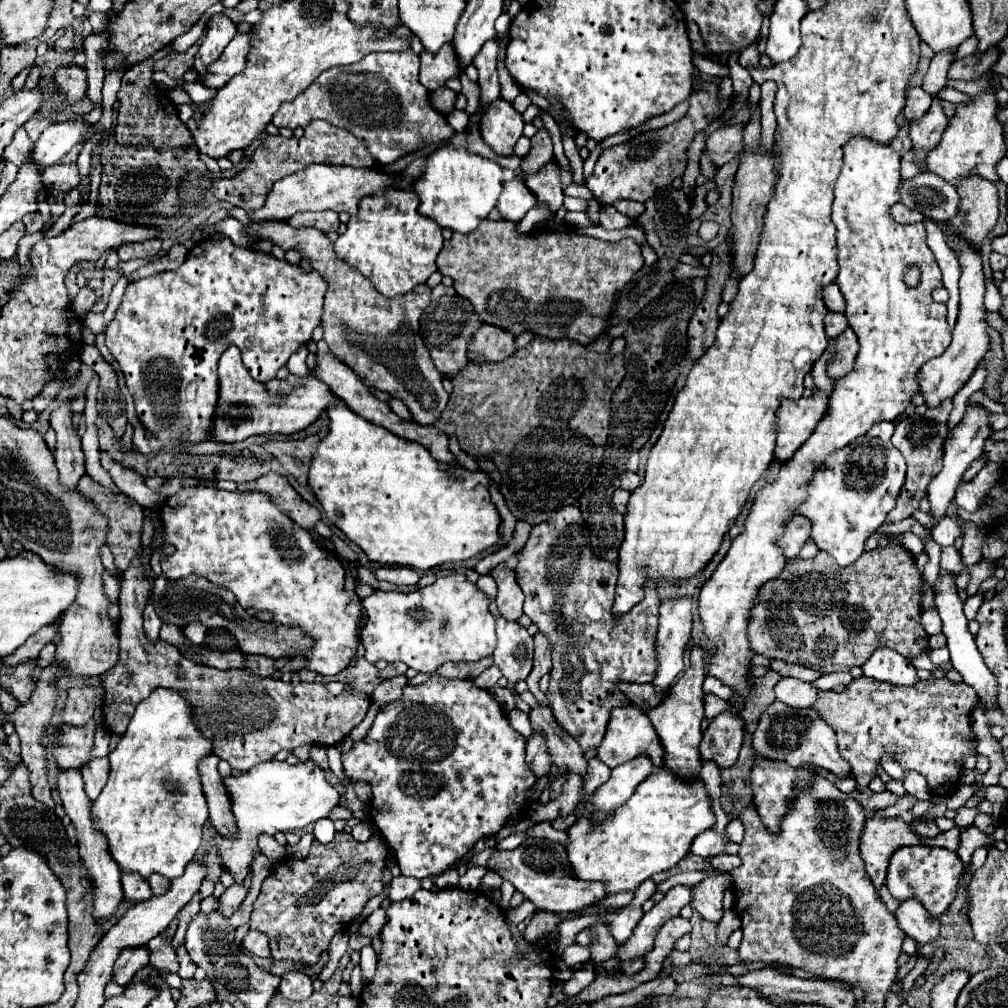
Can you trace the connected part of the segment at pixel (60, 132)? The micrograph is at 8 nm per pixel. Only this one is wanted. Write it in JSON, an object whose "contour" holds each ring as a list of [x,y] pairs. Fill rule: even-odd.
{"contour":[[[83,119],[67,121],[67,123],[55,123],[49,125],[39,139],[31,147],[31,161],[37,167],[49,167],[59,163],[61,157],[65,157],[67,151],[77,147],[87,133],[89,125],[83,123]]]}

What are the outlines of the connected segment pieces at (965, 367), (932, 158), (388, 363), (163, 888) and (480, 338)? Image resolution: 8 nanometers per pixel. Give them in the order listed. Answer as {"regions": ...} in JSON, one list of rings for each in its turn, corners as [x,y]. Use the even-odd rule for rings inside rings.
{"regions":[[[[959,243],[959,265],[961,265],[961,301],[959,301],[959,317],[957,325],[953,329],[951,345],[945,349],[943,355],[927,361],[917,375],[921,395],[925,399],[927,407],[937,407],[941,401],[951,399],[973,375],[979,361],[983,359],[985,351],[989,349],[989,337],[987,337],[987,321],[985,321],[985,307],[983,307],[983,295],[985,295],[985,277],[981,267],[981,255],[973,247],[963,247]]],[[[991,89],[979,97],[973,97],[973,103],[969,105],[957,105],[955,117],[949,121],[947,131],[943,133],[941,143],[927,153],[925,167],[929,173],[939,175],[949,185],[957,187],[963,177],[967,175],[979,175],[991,183],[999,181],[999,175],[995,171],[995,165],[1005,157],[1005,139],[1003,139],[1003,125],[997,123],[997,99],[995,89]]],[[[276,221],[263,223],[253,231],[251,225],[247,225],[245,233],[249,237],[257,235],[259,239],[269,239],[283,251],[297,249],[327,281],[329,289],[321,317],[323,341],[341,363],[353,369],[367,387],[387,391],[401,399],[415,423],[433,425],[439,419],[449,395],[441,385],[443,377],[431,367],[431,357],[423,347],[423,339],[419,339],[419,317],[431,301],[431,289],[427,285],[419,285],[403,297],[387,299],[375,291],[367,277],[337,257],[333,243],[319,229],[295,229],[287,222]]],[[[151,875],[149,885],[151,885],[151,889],[153,889],[153,893],[155,893],[155,895],[163,895],[163,893],[167,893],[167,891],[169,891],[171,881],[169,881],[169,879],[163,879],[161,875]]],[[[481,325],[471,343],[467,345],[467,359],[473,363],[499,363],[513,355],[515,337],[507,335],[503,329]]]]}

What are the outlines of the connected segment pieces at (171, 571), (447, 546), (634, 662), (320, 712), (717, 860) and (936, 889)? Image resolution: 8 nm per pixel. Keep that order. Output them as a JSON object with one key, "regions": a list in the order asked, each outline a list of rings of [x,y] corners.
{"regions":[[[[183,487],[177,495],[169,497],[163,505],[163,543],[175,545],[175,553],[163,559],[163,575],[167,579],[179,579],[187,575],[203,575],[219,587],[227,587],[235,593],[237,601],[245,609],[271,611],[275,627],[299,627],[313,639],[309,653],[303,653],[307,669],[319,675],[337,675],[343,671],[357,653],[361,643],[361,619],[363,607],[355,591],[345,591],[345,569],[341,561],[321,549],[313,535],[291,523],[283,511],[259,493],[229,493],[217,487]]],[[[341,399],[337,403],[331,403],[331,407],[327,407],[327,415],[329,415],[329,421],[331,421],[329,423],[329,433],[319,441],[319,447],[313,453],[311,467],[309,467],[309,487],[315,491],[317,501],[323,505],[323,511],[325,511],[327,519],[335,527],[339,527],[349,541],[359,545],[369,561],[375,561],[375,563],[381,563],[381,565],[407,565],[407,567],[413,567],[413,569],[419,569],[419,571],[427,571],[427,569],[437,567],[441,563],[471,559],[477,553],[485,551],[487,547],[497,545],[497,541],[499,541],[497,529],[501,525],[501,519],[499,519],[499,513],[497,513],[495,505],[489,499],[489,477],[487,477],[487,473],[467,471],[465,467],[459,467],[459,471],[447,471],[447,467],[439,467],[439,463],[435,463],[435,459],[431,459],[431,455],[427,455],[427,449],[423,445],[399,439],[399,437],[391,435],[389,431],[383,431],[383,427],[373,425],[367,419],[355,415]]],[[[569,505],[551,515],[549,521],[535,525],[531,529],[531,537],[527,545],[519,551],[519,565],[517,565],[517,579],[519,587],[525,593],[523,613],[531,617],[531,621],[547,635],[553,647],[553,669],[551,669],[551,683],[547,691],[549,707],[557,725],[571,735],[581,751],[597,749],[601,745],[611,709],[631,705],[631,701],[617,689],[617,681],[635,681],[635,683],[651,683],[655,677],[655,627],[659,619],[659,595],[655,583],[645,587],[645,599],[633,607],[623,617],[613,617],[613,595],[615,595],[615,581],[617,581],[617,563],[607,563],[595,559],[593,551],[585,547],[585,527],[581,525],[583,517],[579,507]]],[[[141,553],[135,555],[121,573],[121,617],[117,625],[119,661],[101,675],[105,687],[101,705],[103,727],[111,735],[123,735],[137,703],[159,687],[179,691],[185,697],[191,705],[197,729],[213,743],[213,755],[225,759],[237,771],[247,771],[257,763],[271,761],[281,749],[291,751],[299,745],[337,745],[363,721],[369,697],[361,691],[345,689],[341,695],[331,695],[321,683],[293,685],[281,679],[251,675],[247,669],[219,671],[197,665],[169,643],[147,643],[143,635],[143,609],[151,589],[147,573]]],[[[721,853],[721,855],[713,857],[713,867],[717,871],[721,871],[721,873],[729,873],[729,871],[737,869],[739,865],[741,865],[741,859],[737,855],[725,855],[725,853]]],[[[927,845],[899,847],[889,861],[887,889],[895,899],[917,899],[933,917],[939,917],[955,901],[961,873],[963,873],[963,863],[953,851],[947,851],[943,847],[927,847]]]]}

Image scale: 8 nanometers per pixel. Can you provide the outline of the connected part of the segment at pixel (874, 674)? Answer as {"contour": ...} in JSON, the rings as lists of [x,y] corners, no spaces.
{"contour":[[[879,649],[875,651],[875,655],[871,655],[871,659],[867,659],[867,663],[863,665],[863,675],[897,687],[907,687],[917,681],[917,669],[907,663],[903,655],[887,649]]]}

